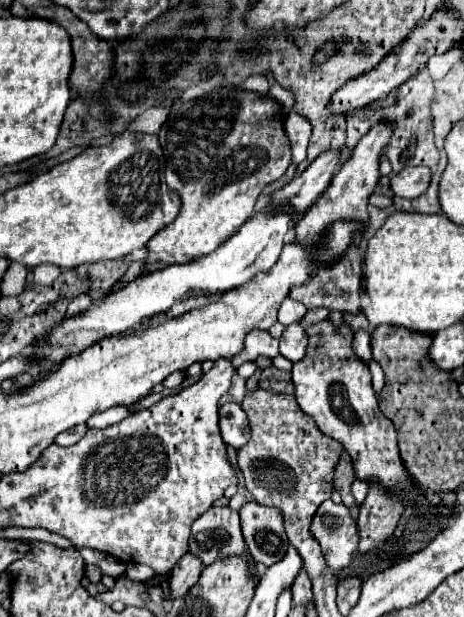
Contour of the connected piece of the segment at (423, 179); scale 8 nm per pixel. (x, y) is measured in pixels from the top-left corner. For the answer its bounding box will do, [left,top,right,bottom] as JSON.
[392,167,430,199]

